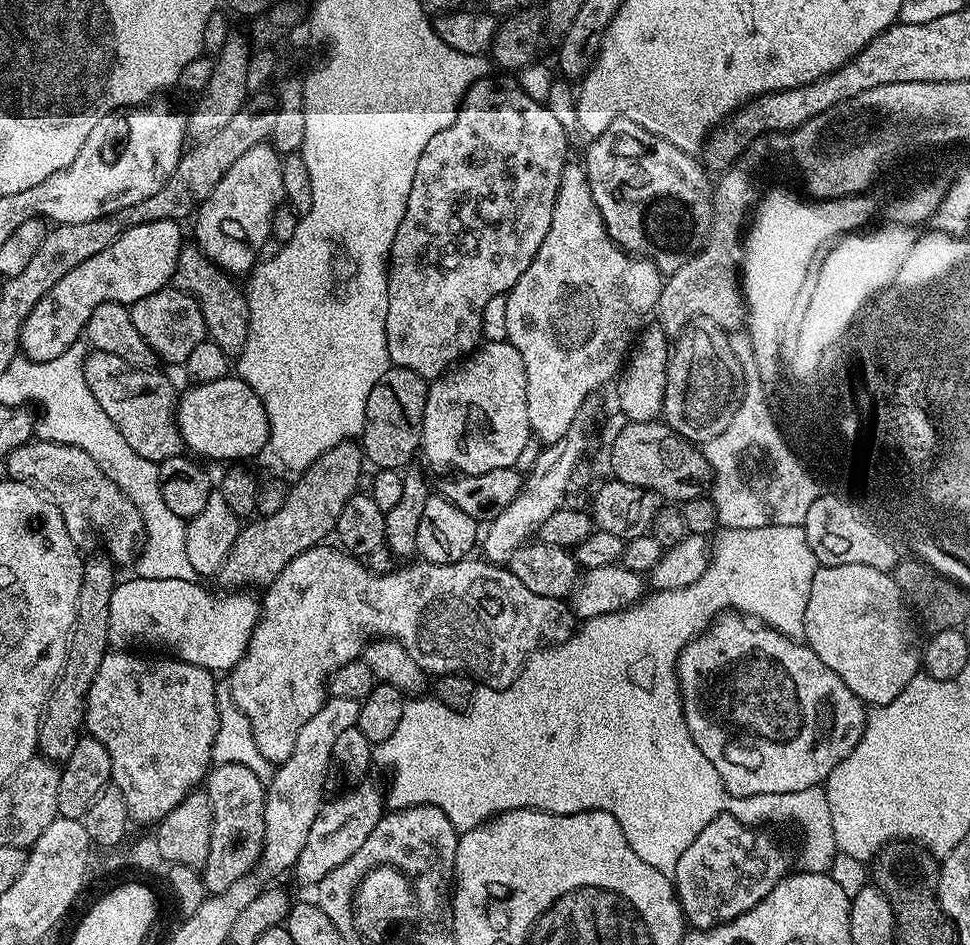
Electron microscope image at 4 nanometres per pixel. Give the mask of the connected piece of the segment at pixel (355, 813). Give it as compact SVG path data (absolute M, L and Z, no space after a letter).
M370 780L357 783L353 788L334 799L325 801L320 808L318 817L310 826L309 837L302 852L292 867L292 874L302 884L315 886L324 876L337 868L357 853L368 835L381 820L386 806L383 789L373 786Z

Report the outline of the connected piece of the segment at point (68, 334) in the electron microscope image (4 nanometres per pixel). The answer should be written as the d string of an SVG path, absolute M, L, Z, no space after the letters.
M175 220L146 222L126 230L106 250L86 258L70 274L62 274L58 282L30 310L20 331L19 351L34 362L50 362L84 336L84 327L90 314L106 302L130 306L158 290L169 287L176 272L180 249L186 240Z

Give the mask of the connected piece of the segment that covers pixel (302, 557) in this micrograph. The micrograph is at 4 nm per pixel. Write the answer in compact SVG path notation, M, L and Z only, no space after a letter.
M317 546L298 554L289 562L286 570L282 570L282 574L278 574L278 578L274 578L274 582L267 585L265 592L268 593L265 594L264 600L262 596L260 620L250 638L246 654L230 673L230 679L232 679L232 684L230 683L232 701L238 706L238 710L242 710L242 714L246 714L246 718L252 727L254 742L258 746L262 758L272 766L279 766L283 760L290 758L290 754L294 754L294 742L298 739L298 733L302 731L302 726L306 726L306 722L310 722L310 718L314 718L314 714L318 714L318 710L323 706L328 696L328 679L339 668L350 663L351 660L361 659L364 649L368 647L373 638L396 640L408 651L410 658L414 658L414 662L418 662L420 669L426 674L432 675L433 672L433 677L439 678L446 674L462 672L465 676L472 677L483 687L502 689L509 688L518 679L521 670L524 669L524 664L533 652L537 651L541 646L555 646L566 642L578 627L576 613L572 611L567 599L542 598L542 594L534 594L534 590L529 590L523 582L518 582L518 578L514 578L514 574L509 568L499 564L490 564L483 558L465 558L453 564L412 562L416 564L410 565L409 568L400 566L395 571L379 576L376 573L372 573L368 569L367 563L361 562L357 557L348 555L347 552L339 547L328 547Z

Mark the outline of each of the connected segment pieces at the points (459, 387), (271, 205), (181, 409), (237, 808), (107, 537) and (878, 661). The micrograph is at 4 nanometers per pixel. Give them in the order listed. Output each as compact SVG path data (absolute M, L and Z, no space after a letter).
M507 342L485 343L459 366L429 383L422 426L422 456L440 468L448 468L444 470L466 476L519 465L520 455L528 448L528 440L533 439L530 410L526 402L527 385L522 354L518 354L518 350Z
M268 142L254 146L246 150L246 154L226 170L226 174L222 174L222 182L214 186L210 198L206 198L199 212L195 213L195 243L223 272L251 273L258 263L256 255L263 250L264 243L269 243L272 215L283 200L281 153Z
M229 374L218 378L218 382L206 382L205 384L192 384L188 389L179 393L176 401L176 425L184 439L184 447L189 453L208 460L232 460L228 462L248 462L251 456L256 456L260 451L269 447L268 435L270 434L270 422L266 414L266 406L262 406L262 398L250 390L245 380L239 375Z
M220 762L206 777L206 791L212 807L210 854L202 866L204 887L209 893L225 892L238 878L247 876L260 863L264 849L265 781L241 764Z
M33 438L11 452L6 457L6 464L7 479L22 482L42 493L60 511L62 522L66 522L66 530L77 545L84 546L93 532L104 543L103 551L113 564L131 565L135 561L144 543L142 514L138 514L138 508L130 502L128 495L106 478L98 462L94 462L86 450Z
M823 566L817 567L814 574L814 582L810 586L810 602L806 602L806 618L804 619L804 635L808 647L814 650L814 654L818 654L818 658L822 658L822 662L826 662L826 666L830 666L830 670L834 670L834 674L838 674L838 678L842 678L842 682L846 682L846 686L850 686L850 690L857 698L864 701L868 706L879 706L894 702L894 698L898 698L898 694L902 694L902 690L906 690L906 686L913 678L918 675L922 668L922 644L916 641L916 636L912 633L912 628L908 625L909 613L906 611L906 601L904 595L898 590L895 579L889 573L882 570L874 570L874 566Z

